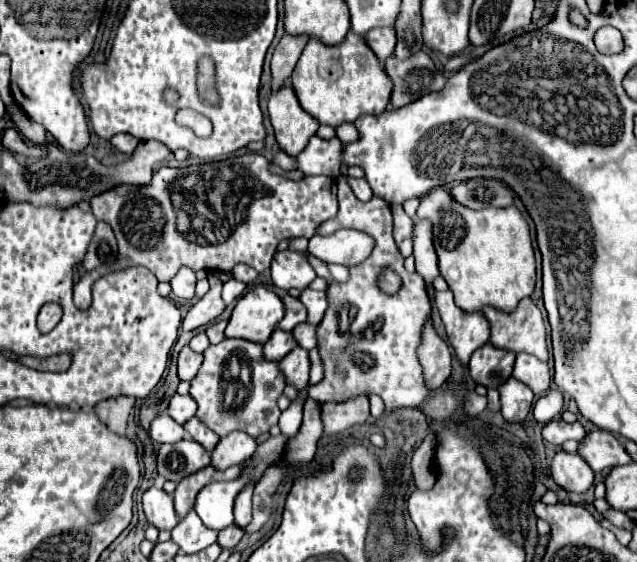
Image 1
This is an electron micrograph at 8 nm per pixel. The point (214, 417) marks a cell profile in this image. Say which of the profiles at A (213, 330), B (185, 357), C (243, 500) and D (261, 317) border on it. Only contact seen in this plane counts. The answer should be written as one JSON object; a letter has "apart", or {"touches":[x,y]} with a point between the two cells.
{"A":{"touches":[218,342]},"B":{"touches":[199,368]},"C":"apart","D":{"touches":[245,339]}}

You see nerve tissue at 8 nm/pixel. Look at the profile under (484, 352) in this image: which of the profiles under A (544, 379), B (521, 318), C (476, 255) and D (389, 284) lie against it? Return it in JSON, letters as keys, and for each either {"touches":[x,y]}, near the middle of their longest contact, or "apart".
{"A":{"touches":[513,364]},"B":{"touches":[501,348]},"C":"apart","D":"apart"}

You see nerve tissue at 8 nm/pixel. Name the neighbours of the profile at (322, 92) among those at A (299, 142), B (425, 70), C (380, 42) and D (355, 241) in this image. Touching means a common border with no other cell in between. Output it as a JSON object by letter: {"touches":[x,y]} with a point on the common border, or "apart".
{"A":{"touches":[301,106]},"B":{"touches":[391,81]},"C":{"touches":[371,50]},"D":"apart"}

